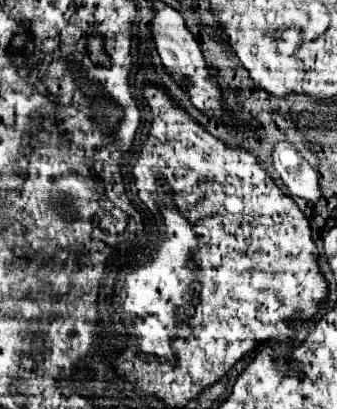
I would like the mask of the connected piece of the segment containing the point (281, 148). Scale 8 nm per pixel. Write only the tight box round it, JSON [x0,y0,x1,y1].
[273,141,321,203]

